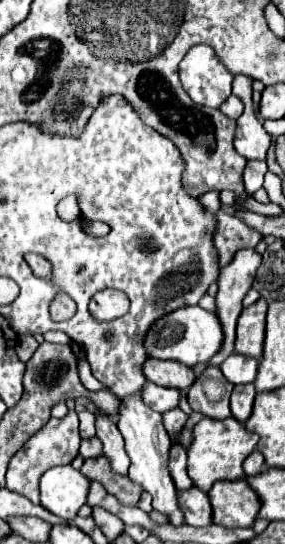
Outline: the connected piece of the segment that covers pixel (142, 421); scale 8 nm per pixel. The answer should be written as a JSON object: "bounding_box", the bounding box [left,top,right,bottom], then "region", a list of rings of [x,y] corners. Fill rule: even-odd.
{"bounding_box":[117,393,183,525],"region":[[[135,393],[131,397],[123,399],[121,405],[121,417],[117,423],[123,439],[125,439],[125,451],[131,459],[131,467],[129,467],[129,479],[139,483],[145,491],[149,491],[153,495],[153,507],[165,515],[169,515],[169,521],[173,525],[181,525],[183,523],[183,513],[177,507],[177,489],[173,485],[171,475],[167,473],[167,449],[169,449],[169,435],[161,423],[161,415],[155,413],[153,409],[149,409],[143,401],[141,395]]]}

